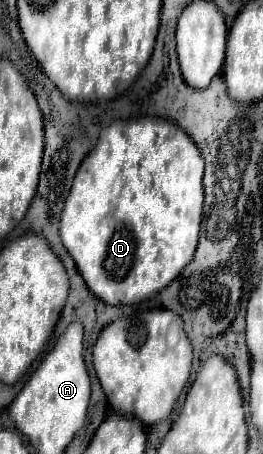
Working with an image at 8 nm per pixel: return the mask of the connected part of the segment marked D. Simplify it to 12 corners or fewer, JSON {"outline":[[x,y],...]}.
{"outline":[[161,117],[101,129],[59,235],[135,305],[195,255],[203,163]]}

